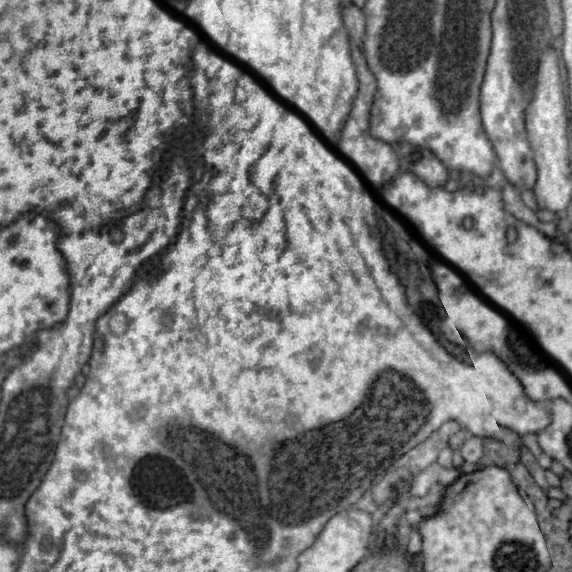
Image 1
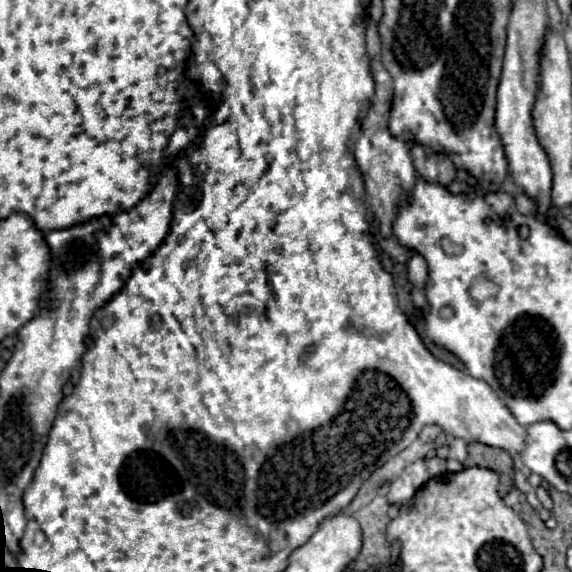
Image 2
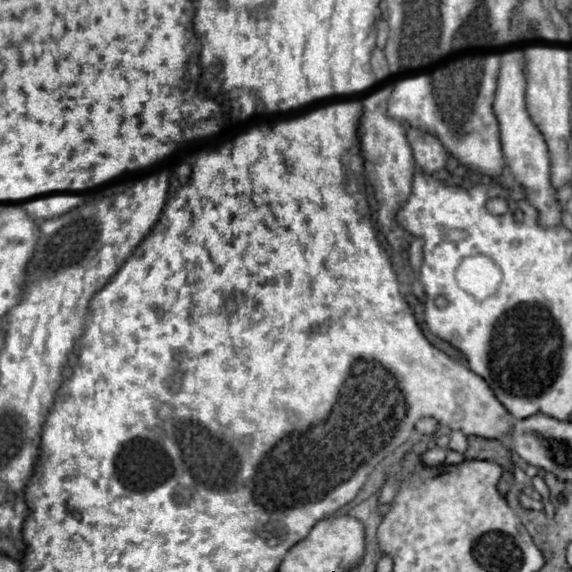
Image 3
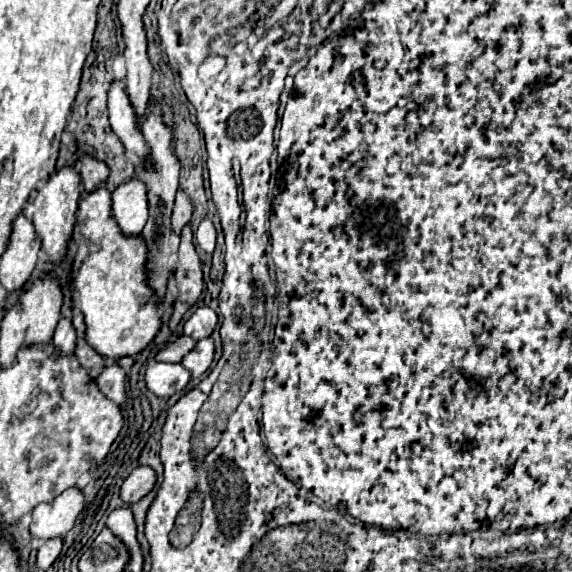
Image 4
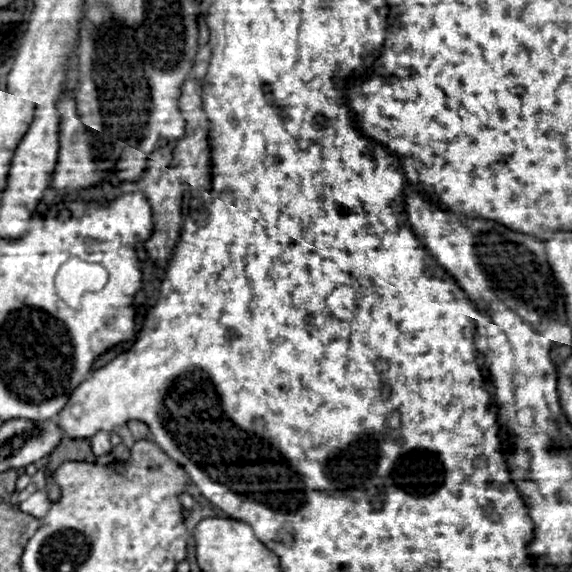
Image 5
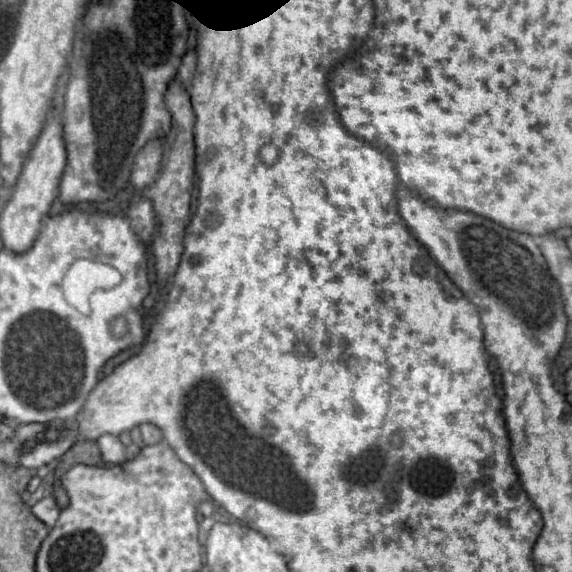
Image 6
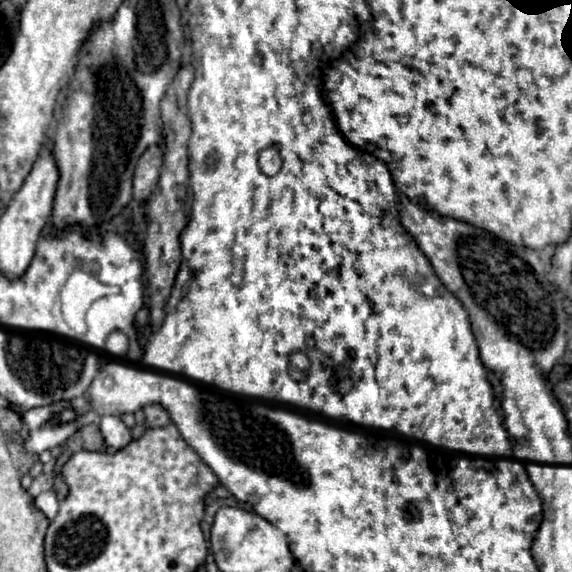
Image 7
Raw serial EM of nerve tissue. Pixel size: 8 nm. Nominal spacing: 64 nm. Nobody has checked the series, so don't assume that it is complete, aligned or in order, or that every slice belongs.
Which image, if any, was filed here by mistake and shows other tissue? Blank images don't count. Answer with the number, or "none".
4

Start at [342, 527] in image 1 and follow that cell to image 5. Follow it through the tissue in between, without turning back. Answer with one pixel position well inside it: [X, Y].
[226, 551]

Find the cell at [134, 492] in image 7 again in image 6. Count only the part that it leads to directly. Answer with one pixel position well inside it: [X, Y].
[114, 556]

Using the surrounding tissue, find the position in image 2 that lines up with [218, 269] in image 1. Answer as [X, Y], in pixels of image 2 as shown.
[206, 268]

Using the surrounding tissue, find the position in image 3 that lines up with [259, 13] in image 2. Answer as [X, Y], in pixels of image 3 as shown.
[262, 29]

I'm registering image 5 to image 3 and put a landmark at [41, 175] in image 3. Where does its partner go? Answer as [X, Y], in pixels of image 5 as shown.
[543, 166]

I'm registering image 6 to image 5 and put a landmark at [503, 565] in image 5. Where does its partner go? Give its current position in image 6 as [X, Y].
[513, 569]

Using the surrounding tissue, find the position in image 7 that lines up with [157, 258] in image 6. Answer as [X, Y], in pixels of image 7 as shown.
[155, 271]

